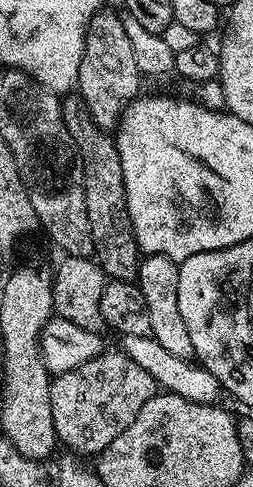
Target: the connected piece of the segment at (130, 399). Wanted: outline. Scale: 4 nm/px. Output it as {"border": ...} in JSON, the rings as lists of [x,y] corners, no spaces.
{"border":[[[121,349],[109,351],[102,350],[100,355],[96,355],[91,361],[79,365],[79,369],[71,369],[67,373],[56,376],[50,382],[49,396],[51,397],[51,417],[55,421],[55,433],[62,444],[70,443],[72,450],[81,457],[96,457],[100,455],[131,421],[135,421],[135,416],[152,395],[158,394],[159,386],[146,369],[137,365],[131,357]]]}

